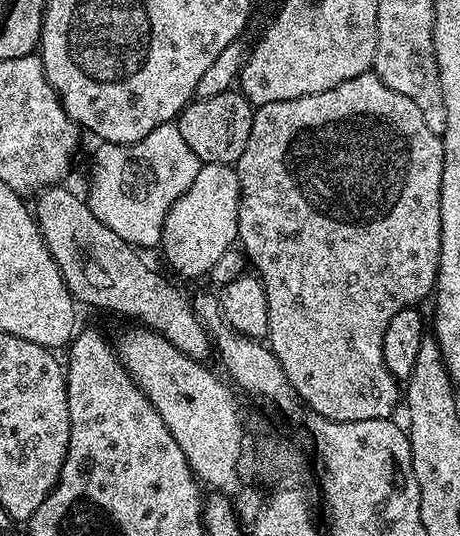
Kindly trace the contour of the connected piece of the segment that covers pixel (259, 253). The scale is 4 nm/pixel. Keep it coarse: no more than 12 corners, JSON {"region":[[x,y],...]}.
{"region":[[373,72],[257,107],[238,242],[313,413],[391,417],[444,144]]}

